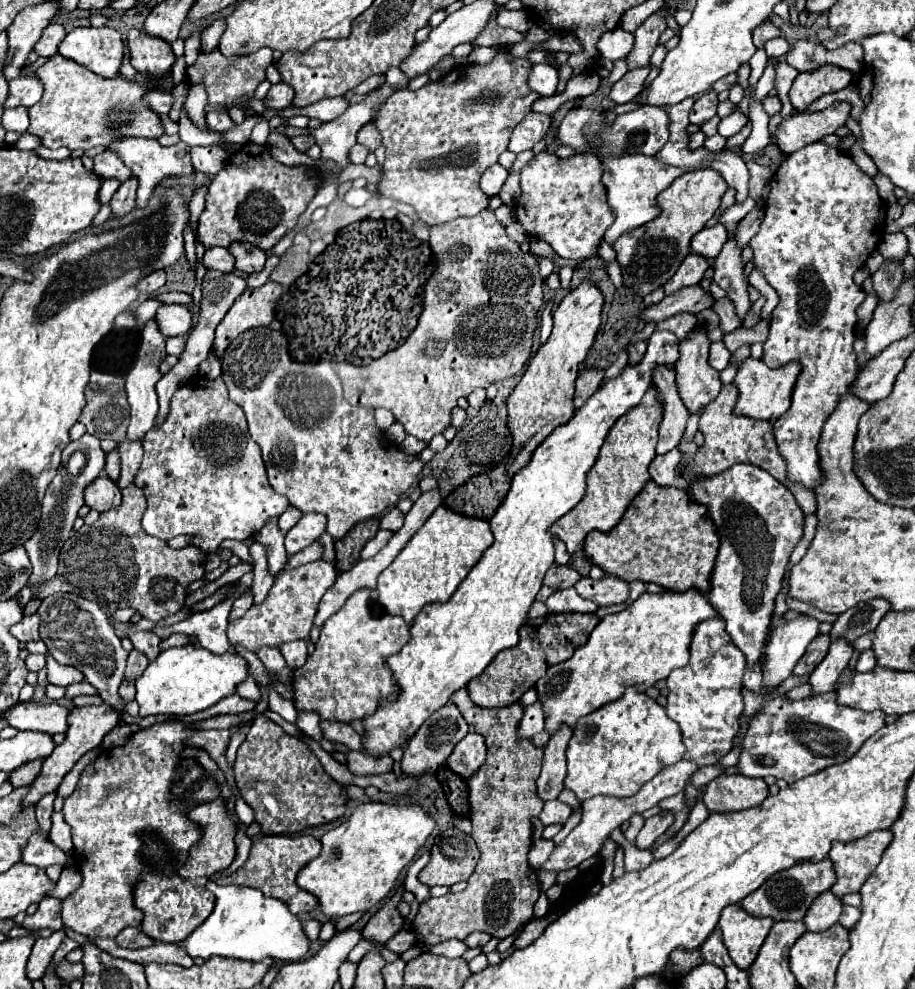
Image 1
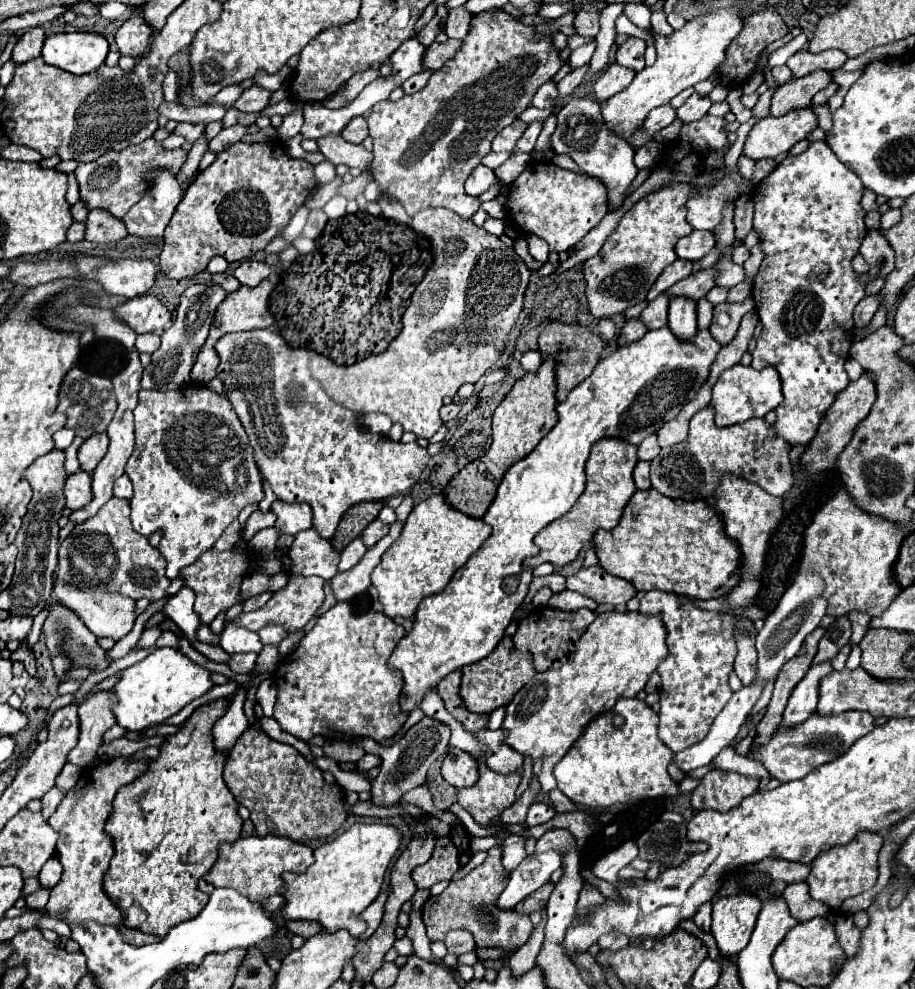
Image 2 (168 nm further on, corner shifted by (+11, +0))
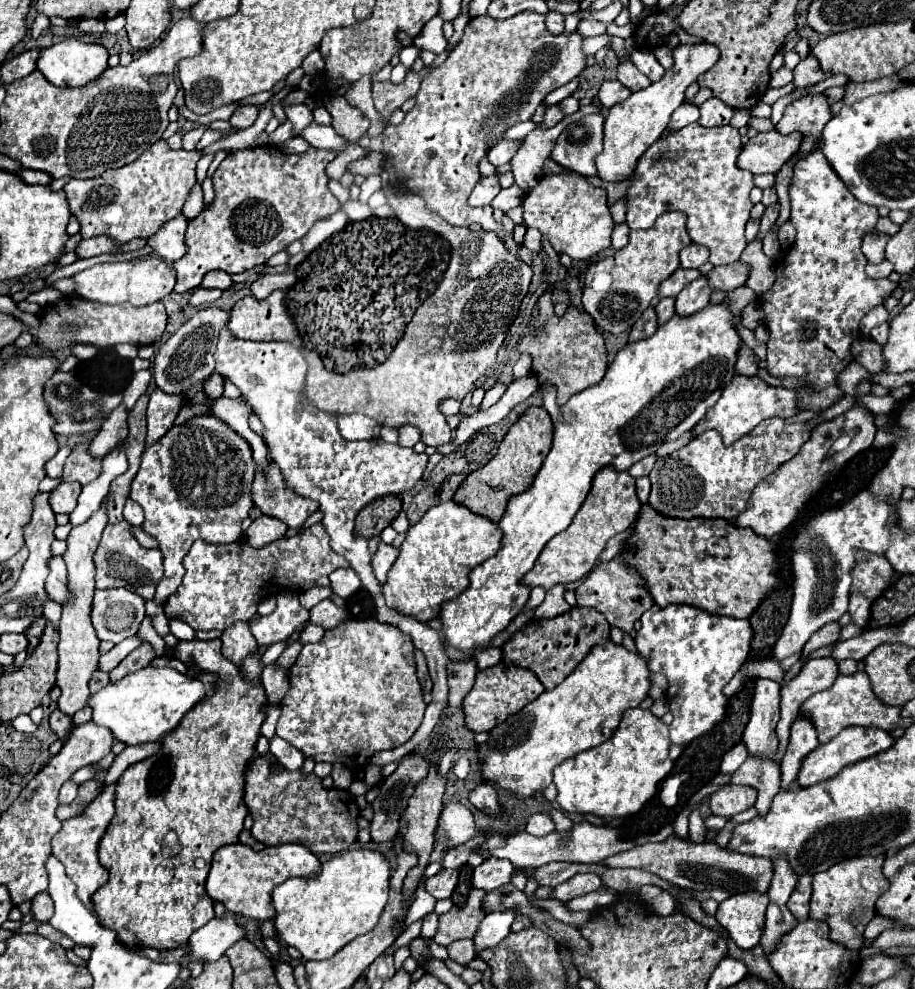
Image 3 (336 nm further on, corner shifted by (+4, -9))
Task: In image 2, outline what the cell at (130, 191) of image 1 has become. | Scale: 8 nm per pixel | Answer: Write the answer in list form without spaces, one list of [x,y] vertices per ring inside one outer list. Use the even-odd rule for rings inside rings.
[[[93,208],[89,210],[87,222],[85,222],[85,238],[91,242],[115,242],[123,236],[127,236],[127,228],[121,218],[115,218],[107,210]]]

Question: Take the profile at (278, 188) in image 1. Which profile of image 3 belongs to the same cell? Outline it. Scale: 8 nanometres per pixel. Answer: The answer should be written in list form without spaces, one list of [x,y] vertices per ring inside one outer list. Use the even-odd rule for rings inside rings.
[[[274,145],[230,153],[212,175],[216,193],[212,205],[188,223],[188,255],[174,263],[178,279],[174,291],[186,293],[196,289],[212,269],[234,275],[262,265],[292,241],[302,239],[314,221],[336,213],[340,203],[330,193],[326,175],[326,165],[334,157],[336,151],[316,147],[300,155],[286,155]]]

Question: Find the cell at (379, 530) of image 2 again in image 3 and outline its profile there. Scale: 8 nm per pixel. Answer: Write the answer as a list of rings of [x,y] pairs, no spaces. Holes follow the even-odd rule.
[[[384,543],[378,545],[378,549],[372,557],[372,567],[374,567],[374,575],[380,581],[380,585],[386,581],[388,571],[390,571],[392,563],[396,561],[396,557],[398,557],[398,549],[394,549],[392,545],[384,545]]]

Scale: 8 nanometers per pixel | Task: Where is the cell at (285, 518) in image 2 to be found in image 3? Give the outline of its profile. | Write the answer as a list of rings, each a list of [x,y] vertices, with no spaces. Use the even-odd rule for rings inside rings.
[[[270,461],[264,469],[256,467],[250,495],[262,513],[284,521],[288,527],[302,527],[304,521],[318,509],[314,499],[300,497],[286,487],[286,481],[274,461]]]

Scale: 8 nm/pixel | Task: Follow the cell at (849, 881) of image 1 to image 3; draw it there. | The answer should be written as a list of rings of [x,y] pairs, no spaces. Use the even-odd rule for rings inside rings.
[[[884,855],[880,857],[854,857],[832,865],[812,879],[810,919],[824,921],[830,927],[830,939],[846,949],[862,949],[862,933],[870,919],[876,915],[874,903],[888,889],[888,879],[882,873]]]

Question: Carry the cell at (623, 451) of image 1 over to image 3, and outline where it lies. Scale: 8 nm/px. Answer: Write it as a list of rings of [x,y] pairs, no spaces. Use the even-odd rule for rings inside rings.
[[[612,467],[598,471],[592,489],[586,497],[586,503],[580,507],[570,527],[560,535],[552,537],[552,541],[548,541],[536,565],[522,577],[522,583],[526,587],[544,587],[548,591],[558,583],[562,585],[574,583],[584,575],[588,575],[594,569],[600,553],[606,549],[608,539],[632,527],[640,513],[640,501],[636,497],[634,481],[636,479],[632,479],[628,471],[620,473],[620,471],[612,471]]]

